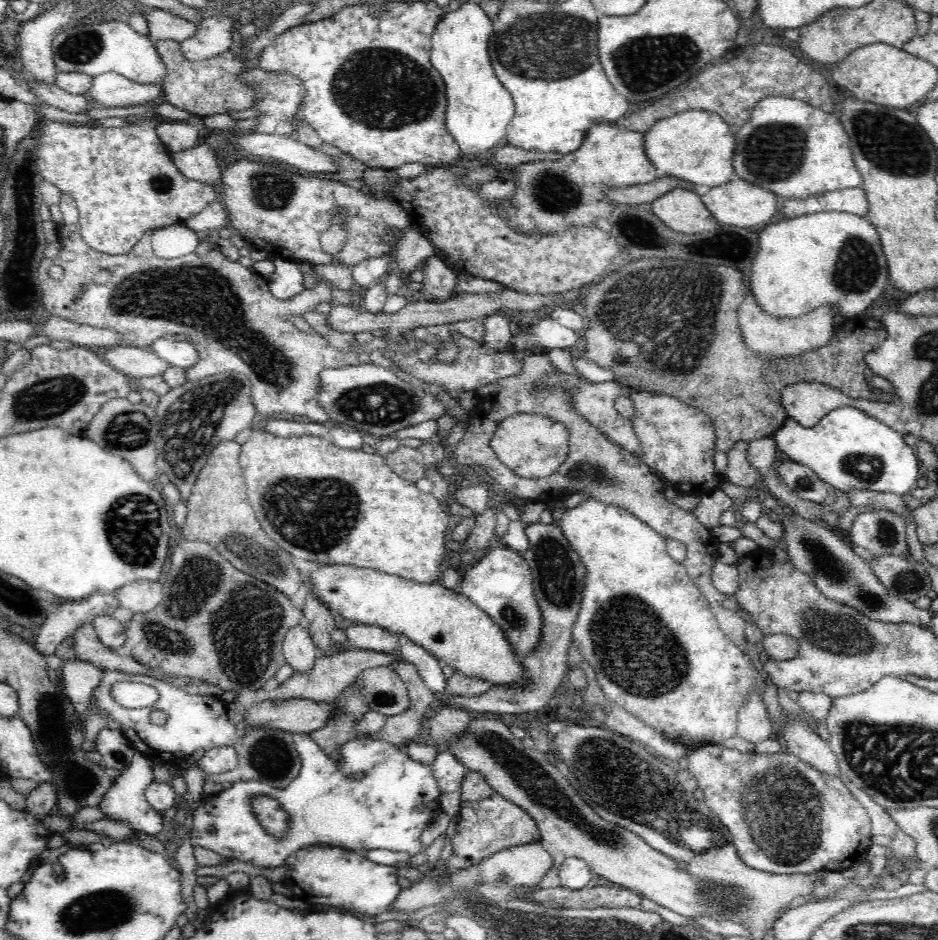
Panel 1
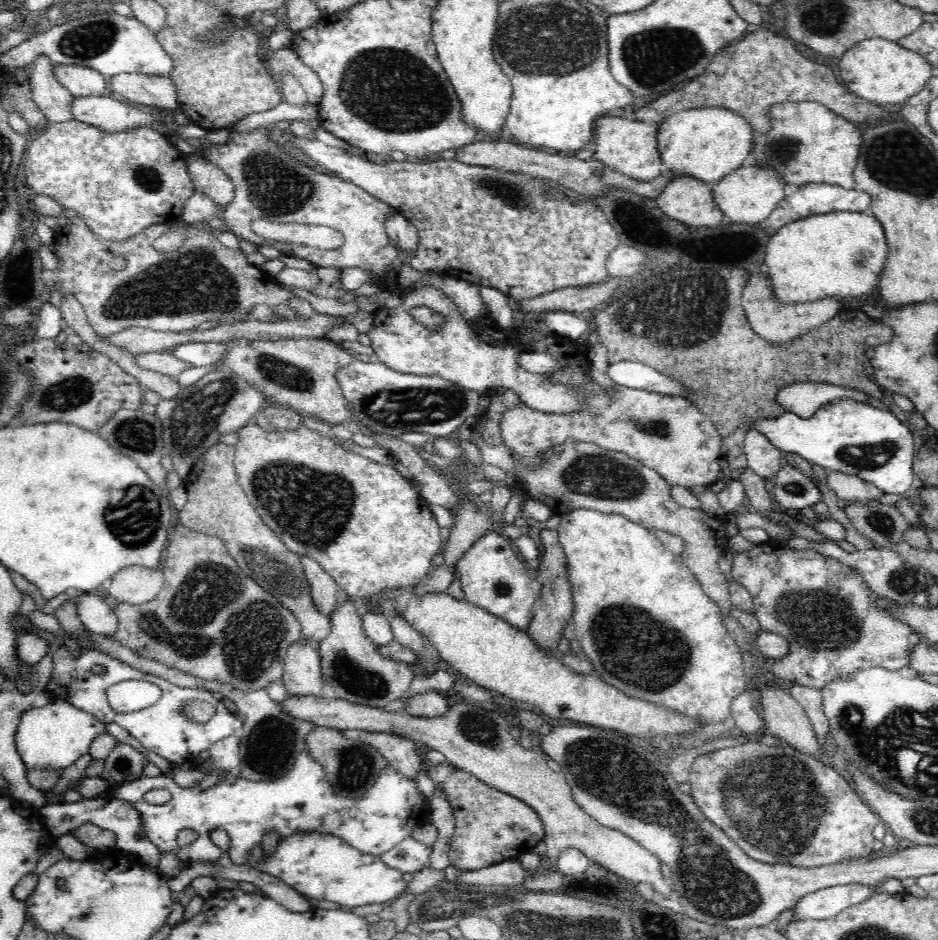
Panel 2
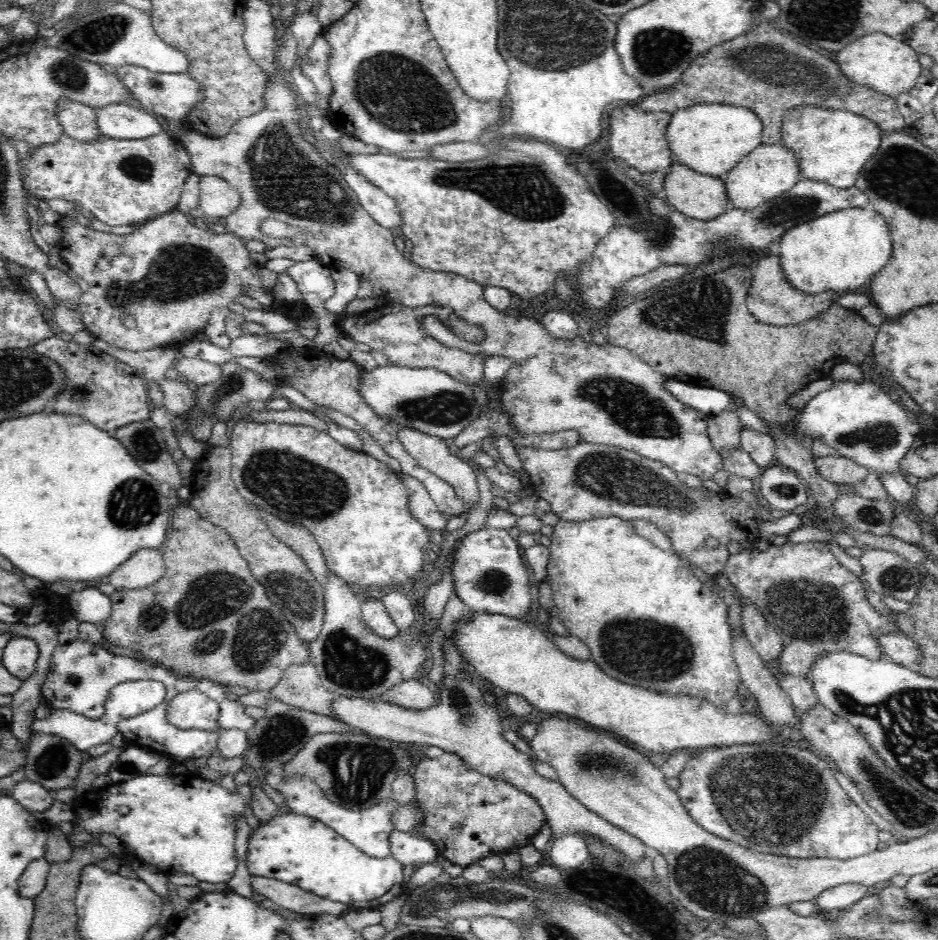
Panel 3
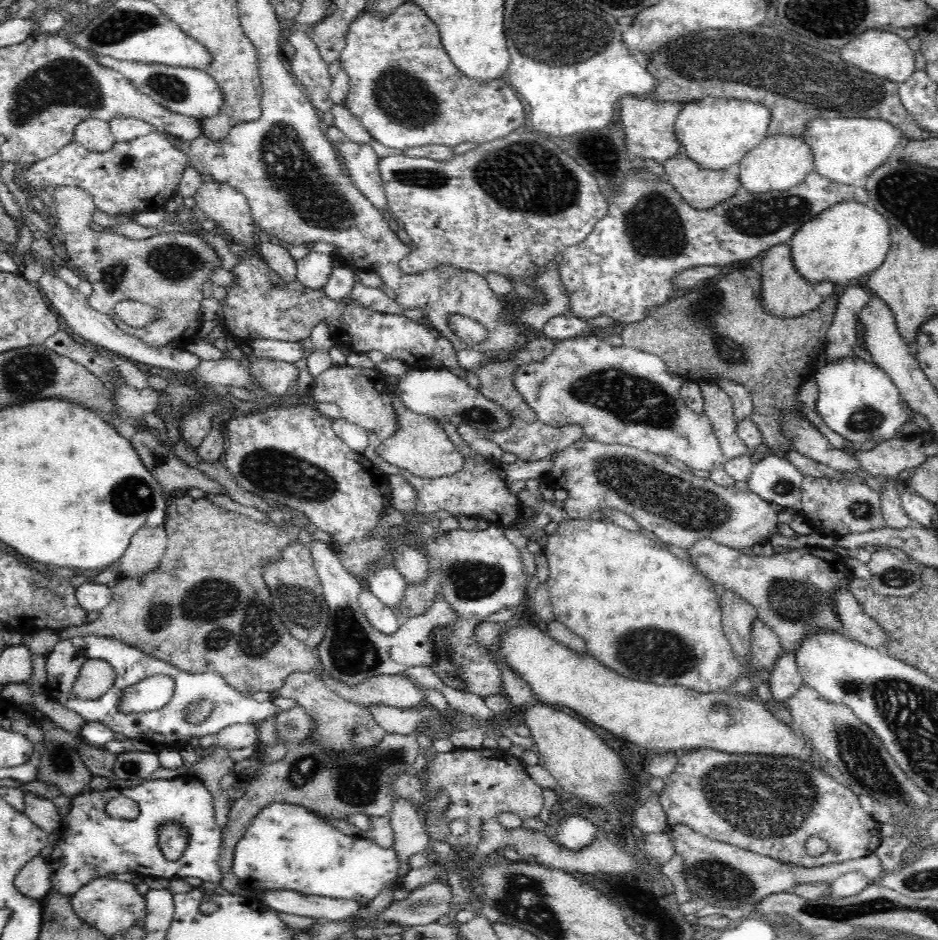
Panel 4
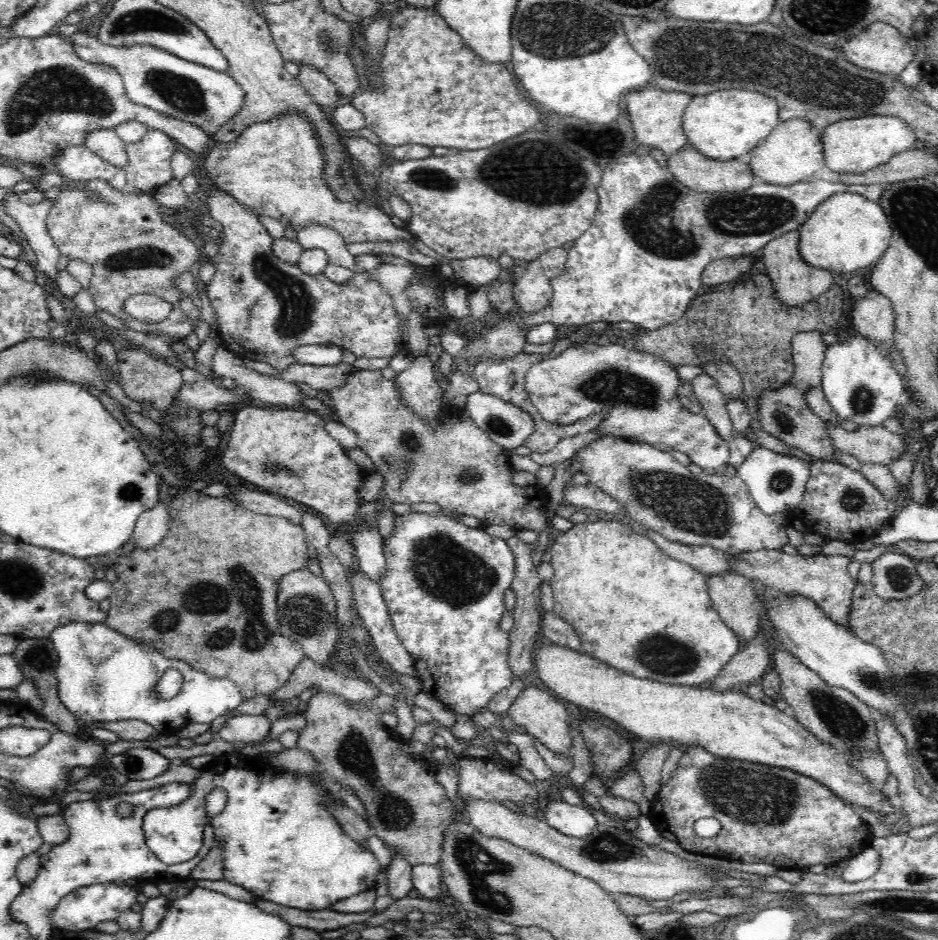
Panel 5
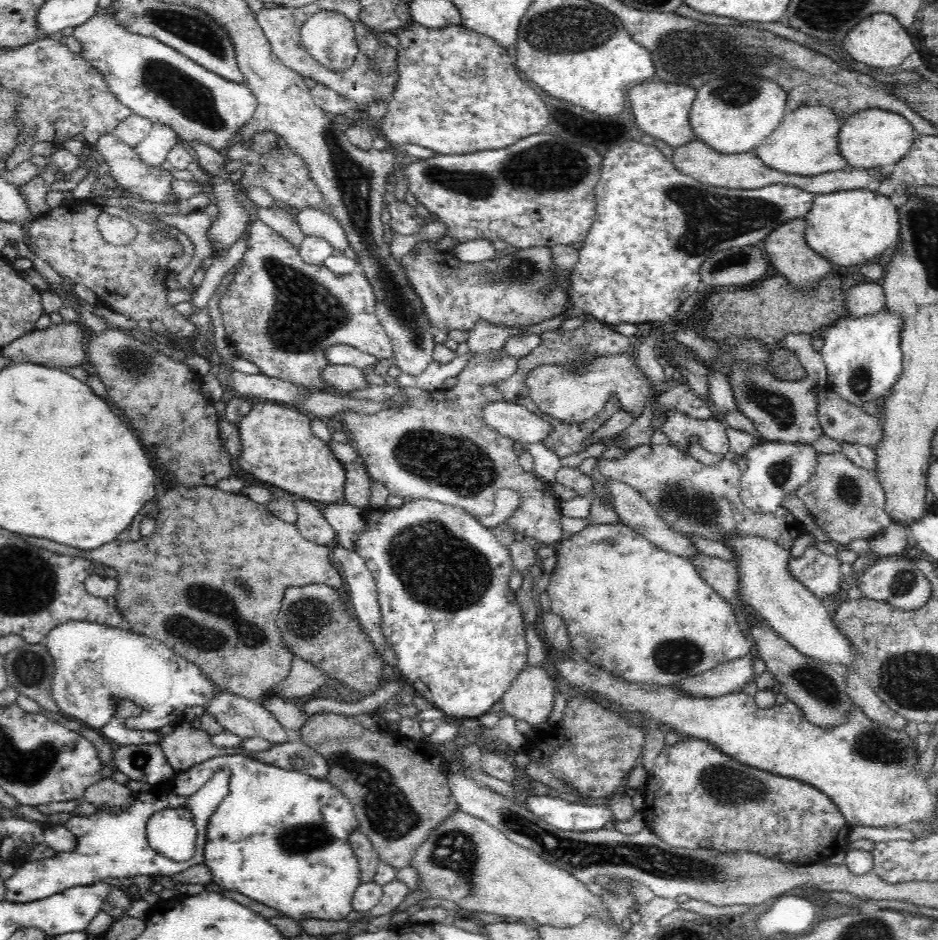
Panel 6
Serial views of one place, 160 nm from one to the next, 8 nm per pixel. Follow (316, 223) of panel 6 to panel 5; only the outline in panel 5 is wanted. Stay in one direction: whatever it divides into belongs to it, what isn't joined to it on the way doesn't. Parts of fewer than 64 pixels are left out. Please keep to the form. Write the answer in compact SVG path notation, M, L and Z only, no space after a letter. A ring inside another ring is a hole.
M308 224L298 230L297 241L304 249L324 249L332 264L348 267L355 272L358 271L354 255L346 249L347 242L336 230L321 224Z

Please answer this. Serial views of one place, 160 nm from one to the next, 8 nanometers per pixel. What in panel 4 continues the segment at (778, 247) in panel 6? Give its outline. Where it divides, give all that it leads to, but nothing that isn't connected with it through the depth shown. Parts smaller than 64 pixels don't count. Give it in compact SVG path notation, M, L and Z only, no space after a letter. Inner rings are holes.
M788 242L771 246L761 260L761 303L763 310L778 318L797 318L818 308L830 295L835 294L833 282L810 282L797 270Z

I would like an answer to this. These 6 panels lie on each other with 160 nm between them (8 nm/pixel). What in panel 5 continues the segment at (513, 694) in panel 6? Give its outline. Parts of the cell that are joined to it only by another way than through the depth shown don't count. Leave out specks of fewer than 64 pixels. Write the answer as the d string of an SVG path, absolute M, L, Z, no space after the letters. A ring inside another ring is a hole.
M534 686L524 687L514 704L510 706L508 715L518 726L524 726L529 734L538 738L546 748L556 752L556 754L569 756L572 740L574 740L574 735L568 730L570 717L564 705L550 691Z

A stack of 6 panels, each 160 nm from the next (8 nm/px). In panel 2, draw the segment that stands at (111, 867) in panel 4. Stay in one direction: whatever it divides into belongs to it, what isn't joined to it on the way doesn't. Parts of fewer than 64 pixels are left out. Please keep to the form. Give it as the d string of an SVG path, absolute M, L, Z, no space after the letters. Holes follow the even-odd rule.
M304 745L302 752L297 756L294 768L286 776L282 776L280 780L274 780L274 782L254 782L246 778L236 778L233 783L218 783L211 789L203 790L199 785L191 788L180 787L180 785L174 783L171 777L160 774L154 776L154 778L146 776L146 778L118 783L115 788L110 790L109 796L124 800L131 807L134 807L136 812L140 813L140 817L142 817L142 831L144 831L144 835L158 847L160 854L162 852L164 854L168 850L175 850L176 856L181 860L180 864L184 868L194 861L215 863L222 858L224 854L222 848L217 846L209 837L210 831L215 828L225 830L230 837L227 853L230 860L238 865L246 865L250 851L254 850L256 846L260 846L262 838L268 832L274 832L274 830L278 833L279 840L286 840L286 838L290 838L294 834L310 832L310 830L316 830L324 834L334 834L364 854L379 856L379 854L387 850L392 850L394 846L404 842L406 838L410 838L416 828L420 828L429 820L430 807L427 805L427 802L424 802L424 798L421 798L422 794L418 792L416 781L398 773L390 764L385 768L385 772L376 779L373 786L368 789L367 793L362 799L345 798L345 796L336 795L332 785L330 785L330 781L328 781L328 777L326 777L324 767L314 761L314 757L308 751L308 746ZM160 788L166 788L172 795L172 800L166 804L148 804L144 796L150 790L160 790ZM184 828L194 830L198 834L198 838L190 844L178 847L176 840L178 840L178 834Z

